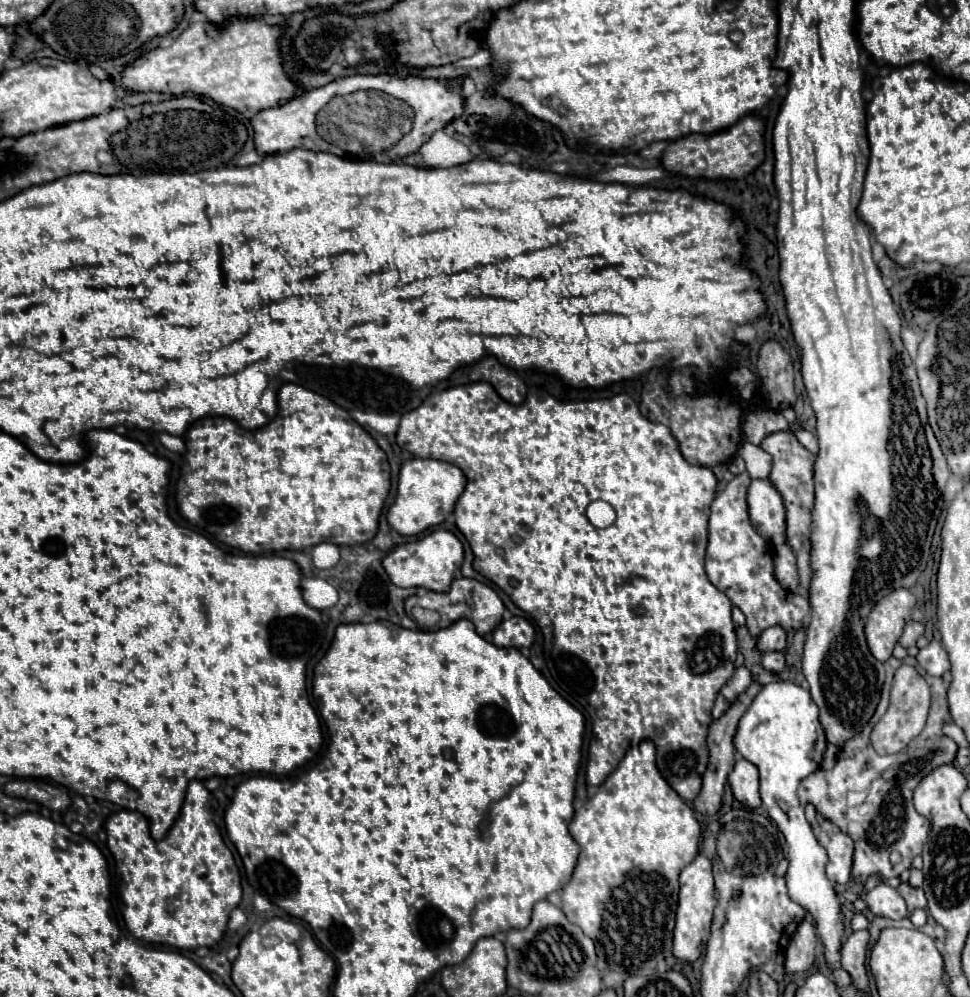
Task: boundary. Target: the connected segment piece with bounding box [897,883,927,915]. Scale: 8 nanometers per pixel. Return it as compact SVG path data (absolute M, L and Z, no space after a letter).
M901 883L897 891L899 891L901 897L905 899L909 915L911 915L915 909L925 909L925 907L927 907L927 899L925 899L923 889L915 889L915 887L911 887L909 883Z

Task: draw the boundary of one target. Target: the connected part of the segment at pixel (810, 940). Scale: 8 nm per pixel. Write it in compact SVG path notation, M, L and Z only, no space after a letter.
M803 921L797 927L797 931L795 931L795 935L787 947L785 971L789 975L807 971L815 961L815 945L817 945L817 933L815 933L813 923Z

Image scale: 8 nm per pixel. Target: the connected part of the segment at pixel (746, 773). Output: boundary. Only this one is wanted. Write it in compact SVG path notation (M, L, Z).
M737 759L733 765L733 771L729 773L729 785L733 789L733 795L737 801L741 801L745 807L759 807L759 773L753 763L747 759Z

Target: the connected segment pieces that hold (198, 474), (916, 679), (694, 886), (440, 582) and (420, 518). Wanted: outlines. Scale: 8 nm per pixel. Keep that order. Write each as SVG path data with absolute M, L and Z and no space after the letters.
M285 383L277 393L277 401L279 401L279 411L277 411L275 419L271 419L265 427L255 429L255 431L245 431L227 417L205 417L191 425L191 429L183 437L185 439L185 455L183 455L185 465L181 467L183 473L177 483L177 505L179 505L181 515L193 527L197 527L199 531L205 531L213 539L217 539L229 547L237 547L245 553L255 553L255 555L263 555L263 551L273 553L273 551L285 551L285 549L303 551L303 549L313 547L315 543L323 543L323 541L329 541L335 545L355 545L355 543L371 541L377 533L379 513L383 509L385 497L391 487L391 469L389 469L387 457L381 451L381 447L373 441L373 437L369 433L365 433L365 429L361 425L357 425L349 417L349 413L345 409L337 407L327 397L317 395L301 385Z
M897 673L891 689L891 705L881 721L871 731L871 745L879 755L899 753L905 749L925 727L929 711L929 687L919 673Z
M703 853L695 857L693 863L689 863L681 875L679 875L679 907L677 907L677 923L673 931L673 955L681 961L697 961L701 957L701 951L709 939L709 925L713 917L715 907L715 885L713 885L713 873L711 873L711 859L707 859Z
M445 529L433 531L417 541L397 545L383 559L383 567L397 587L427 587L431 591L447 591L453 579L453 571L459 569L461 563L463 563L463 545L453 533Z
M411 457L403 461L399 469L397 497L387 513L389 525L401 535L419 535L421 531L439 525L453 511L455 501L465 489L465 483L467 481L463 471L451 463L421 457Z

